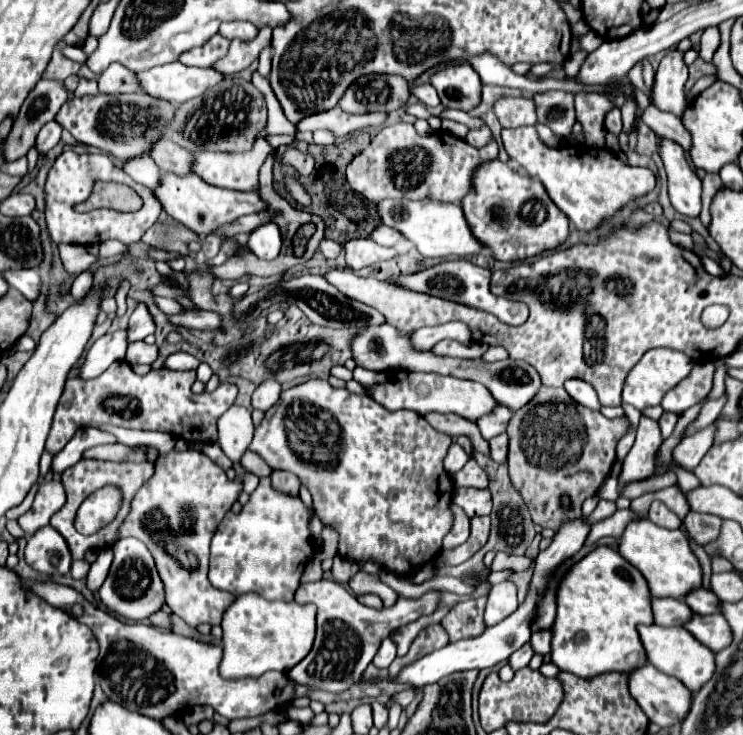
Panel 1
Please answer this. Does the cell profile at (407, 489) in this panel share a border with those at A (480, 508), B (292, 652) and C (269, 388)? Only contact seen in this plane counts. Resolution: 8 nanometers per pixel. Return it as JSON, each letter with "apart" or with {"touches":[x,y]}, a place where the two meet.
{"A":{"touches":[453,494]},"B":"apart","C":{"touches":[276,402]}}

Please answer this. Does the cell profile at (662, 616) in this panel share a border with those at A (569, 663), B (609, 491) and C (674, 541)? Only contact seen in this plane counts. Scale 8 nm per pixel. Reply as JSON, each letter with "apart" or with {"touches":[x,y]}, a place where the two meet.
{"A":{"touches":[651,610]},"B":"apart","C":{"touches":[667,597]}}

